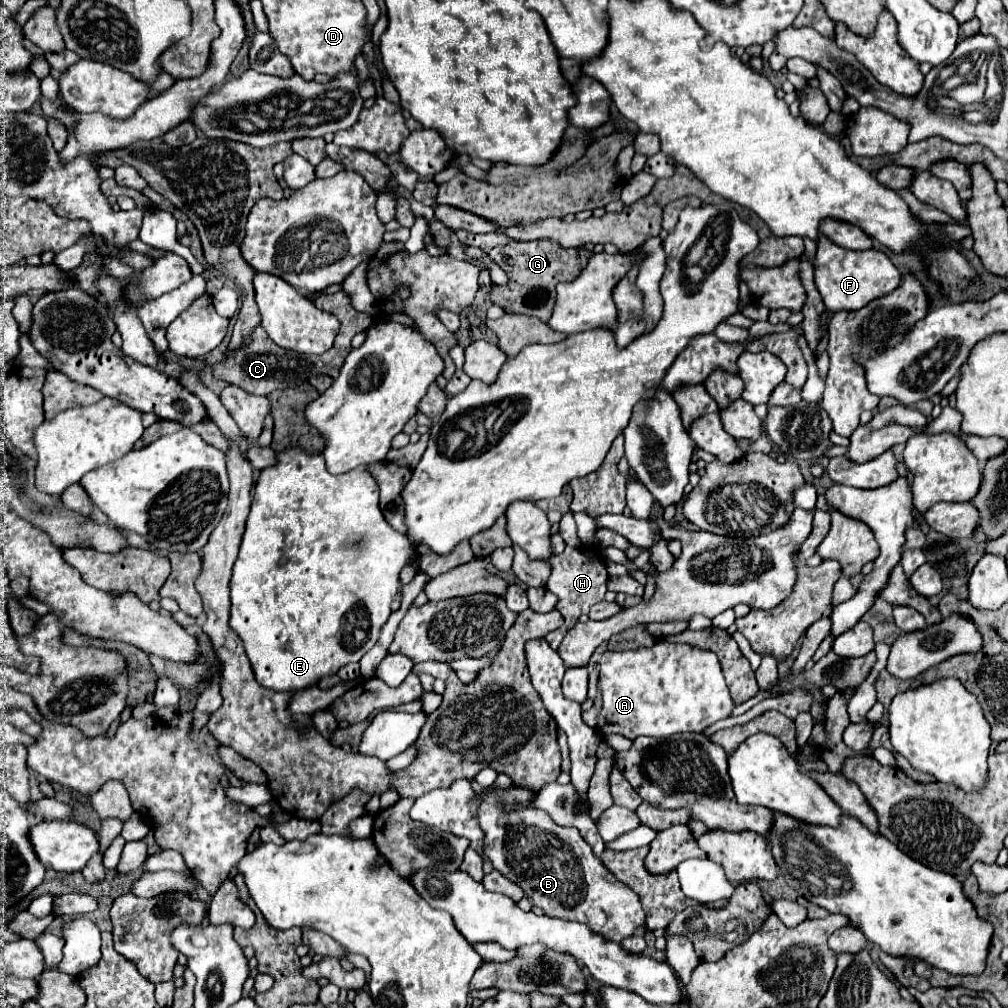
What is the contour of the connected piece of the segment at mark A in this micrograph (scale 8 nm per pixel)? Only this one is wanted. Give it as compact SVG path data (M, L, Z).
M657 638L651 648L603 652L597 682L603 708L597 718L597 730L601 734L621 734L633 740L637 736L703 732L713 722L729 718L733 700L717 664L719 658L715 652L675 644L665 638Z

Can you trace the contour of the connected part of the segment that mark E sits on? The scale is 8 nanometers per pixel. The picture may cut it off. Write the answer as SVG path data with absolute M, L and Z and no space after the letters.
M289 450L287 454L279 454L279 464L269 466L267 470L261 472L257 484L255 484L255 494L253 494L253 504L251 512L247 518L247 528L241 540L241 550L237 556L237 562L233 566L233 576L231 576L231 620L229 626L239 634L245 646L245 654L251 660L255 678L261 686L279 690L279 692L297 692L305 690L311 686L317 686L319 680L325 676L333 676L339 672L349 662L359 662L365 652L373 648L373 644L379 638L379 628L385 624L385 620L391 614L391 602L399 592L399 572L401 568L411 562L415 556L415 550L411 550L407 538L393 530L387 520L383 518L379 510L379 488L377 482L371 478L367 468L357 468L347 474L329 474L325 468L323 456L311 456L303 454L303 450Z

